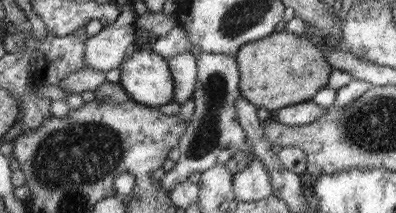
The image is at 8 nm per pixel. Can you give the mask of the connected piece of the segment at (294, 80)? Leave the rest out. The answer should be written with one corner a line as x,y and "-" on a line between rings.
286,30
275,31
264,39
244,44
235,57
240,73
240,96
249,100
257,109
277,111
311,101
321,88
328,87
327,78
332,74
330,62
325,60
315,44
311,44
310,38

